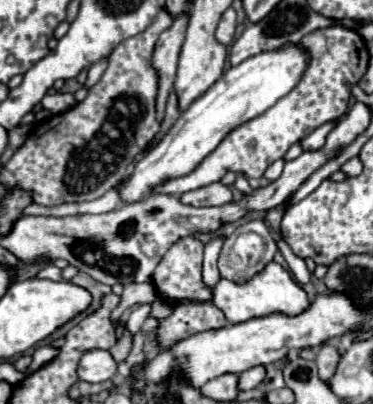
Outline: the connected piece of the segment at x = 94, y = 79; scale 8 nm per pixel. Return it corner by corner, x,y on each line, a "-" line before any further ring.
100,59
98,63
94,63
90,69
88,69
88,77
86,77
86,83
84,83
84,89
90,89
92,85
98,83
98,79
102,77
102,73
106,71
106,59

